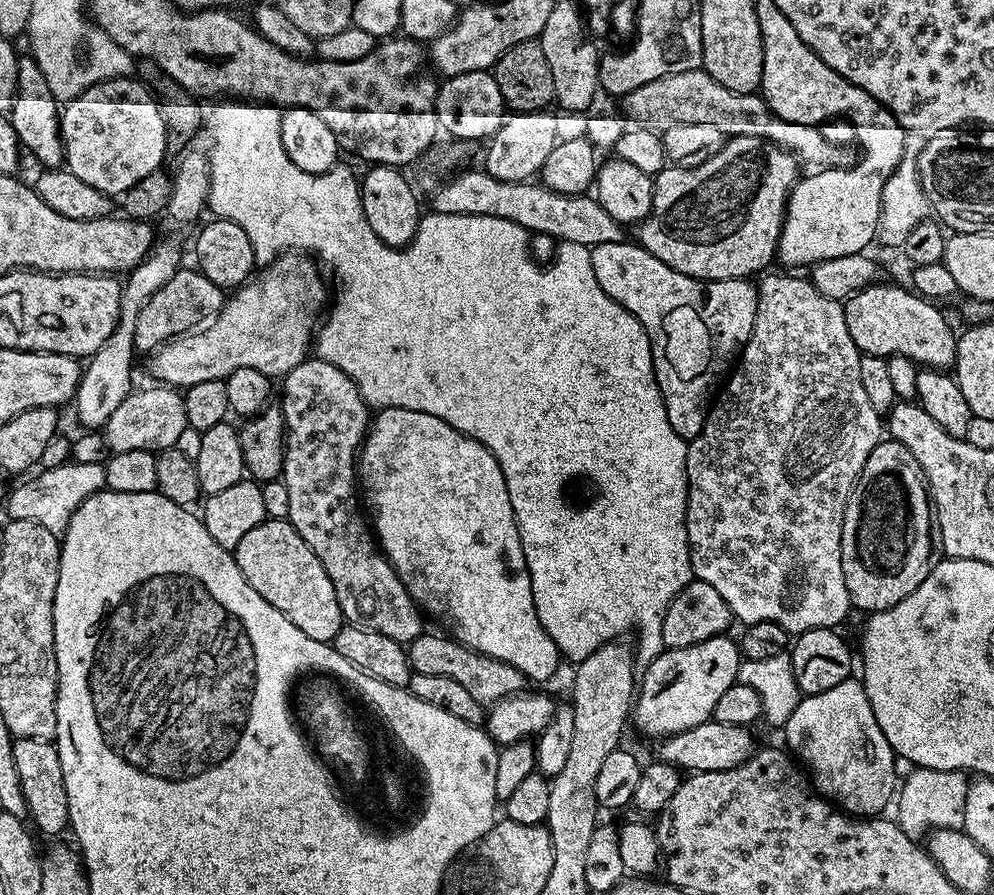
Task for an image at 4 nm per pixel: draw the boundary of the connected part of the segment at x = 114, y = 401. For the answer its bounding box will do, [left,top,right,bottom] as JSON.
[74,240,181,429]

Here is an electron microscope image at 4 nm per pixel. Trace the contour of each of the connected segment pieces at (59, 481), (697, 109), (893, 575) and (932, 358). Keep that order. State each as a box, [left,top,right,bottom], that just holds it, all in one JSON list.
[[8,462,104,538],[623,67,854,169],[842,438,938,614],[843,283,958,370]]

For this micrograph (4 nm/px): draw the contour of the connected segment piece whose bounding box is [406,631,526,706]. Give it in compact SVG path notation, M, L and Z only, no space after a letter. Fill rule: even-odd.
M425 631L418 638L414 638L407 645L408 664L413 672L418 674L438 674L442 678L454 678L460 683L478 703L491 706L508 696L519 696L525 691L526 681L522 670L510 666L510 662L502 662L498 658L490 658L481 652L467 648L459 640L452 639L451 635L435 636Z

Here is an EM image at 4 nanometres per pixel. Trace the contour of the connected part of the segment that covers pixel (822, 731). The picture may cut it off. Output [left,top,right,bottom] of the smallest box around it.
[782,678,898,818]

